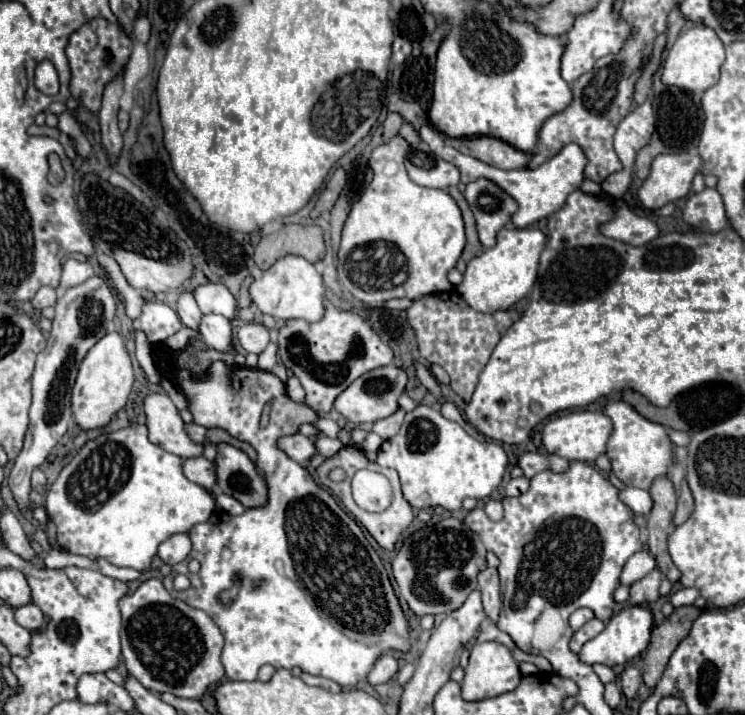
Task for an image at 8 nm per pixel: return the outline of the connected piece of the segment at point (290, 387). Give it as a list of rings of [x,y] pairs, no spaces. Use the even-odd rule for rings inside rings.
[[[291,375],[291,377],[287,379],[287,395],[289,395],[295,403],[305,403],[305,391],[303,391],[303,387],[301,387],[301,383],[299,383],[299,379],[297,379],[295,375]]]

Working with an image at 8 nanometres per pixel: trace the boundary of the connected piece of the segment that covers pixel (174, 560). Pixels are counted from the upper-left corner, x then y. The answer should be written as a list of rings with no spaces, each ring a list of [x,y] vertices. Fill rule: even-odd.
[[[177,533],[159,545],[159,557],[169,565],[177,565],[183,559],[187,559],[189,551],[191,551],[191,539],[187,533]]]

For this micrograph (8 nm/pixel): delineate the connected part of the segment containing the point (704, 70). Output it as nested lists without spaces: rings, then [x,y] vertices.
[[[697,25],[683,31],[669,49],[661,71],[661,81],[665,85],[679,87],[683,91],[707,91],[709,87],[715,85],[715,81],[719,81],[719,69],[723,61],[725,61],[725,45],[719,41],[717,33],[711,27]]]

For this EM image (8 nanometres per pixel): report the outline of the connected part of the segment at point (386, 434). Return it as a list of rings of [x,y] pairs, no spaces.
[[[397,409],[393,415],[375,421],[373,427],[371,427],[371,431],[375,431],[377,435],[381,435],[383,439],[391,439],[397,433],[397,429],[401,427],[403,417],[405,417],[405,411],[403,409]]]

